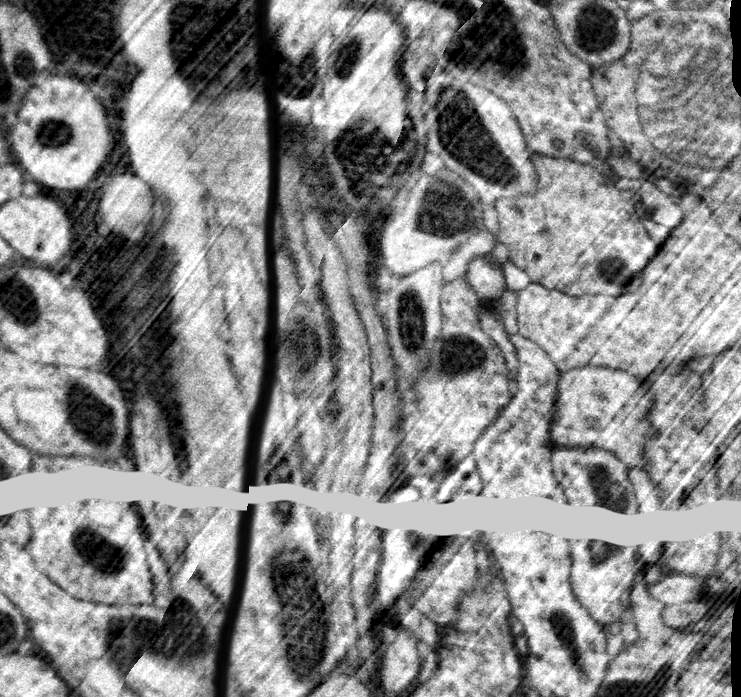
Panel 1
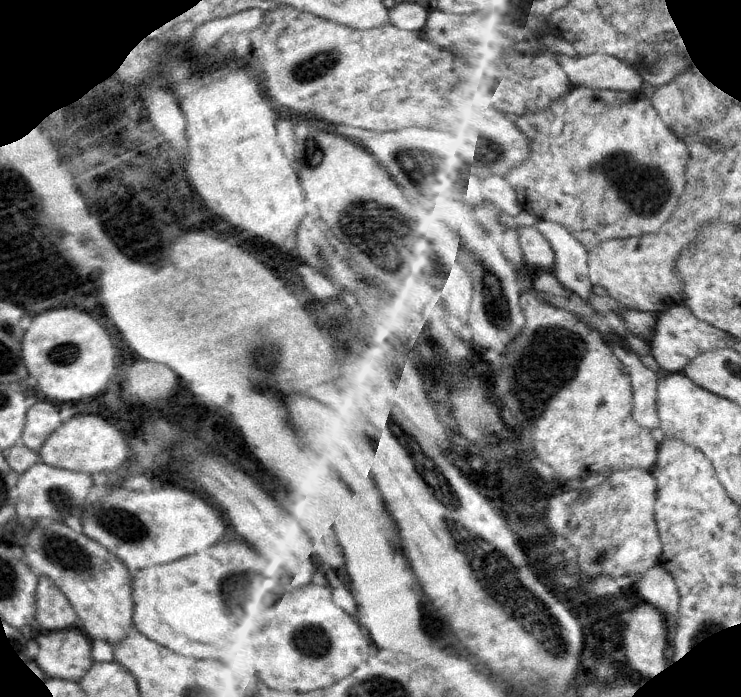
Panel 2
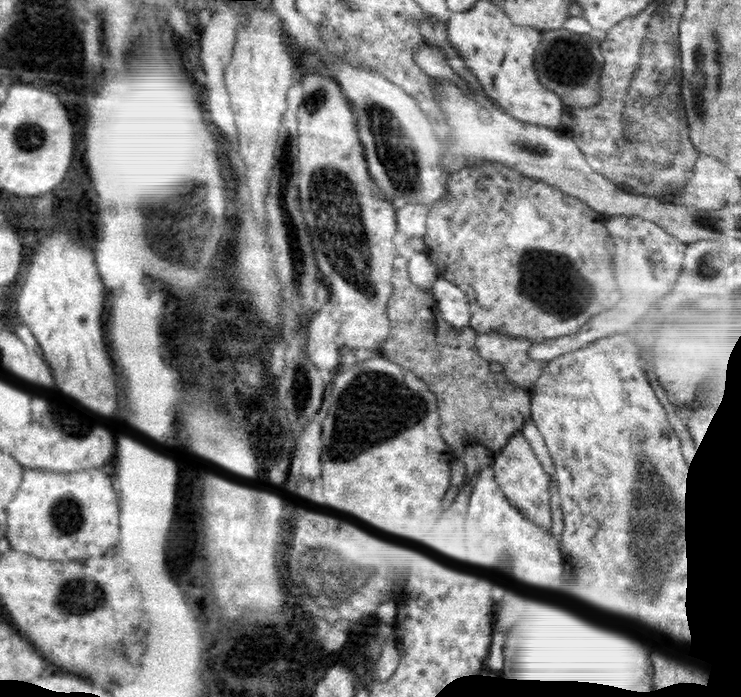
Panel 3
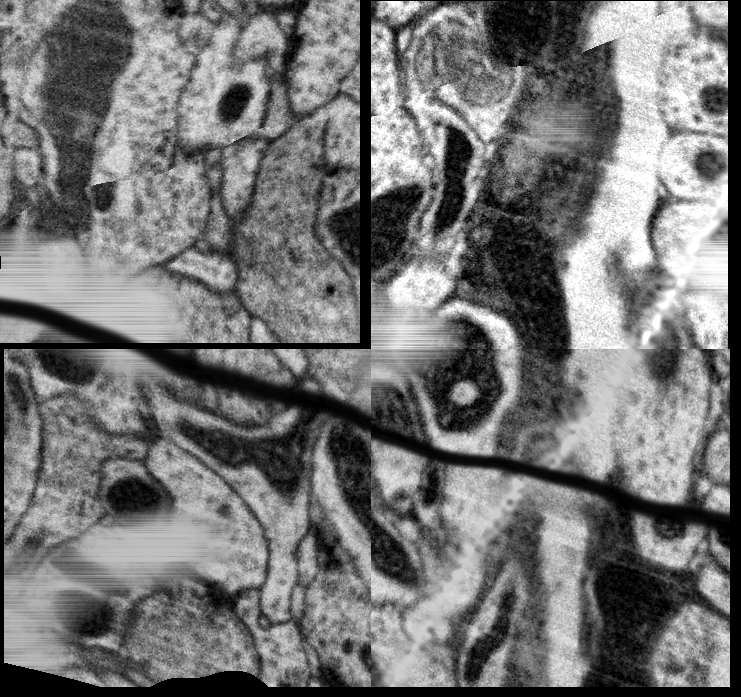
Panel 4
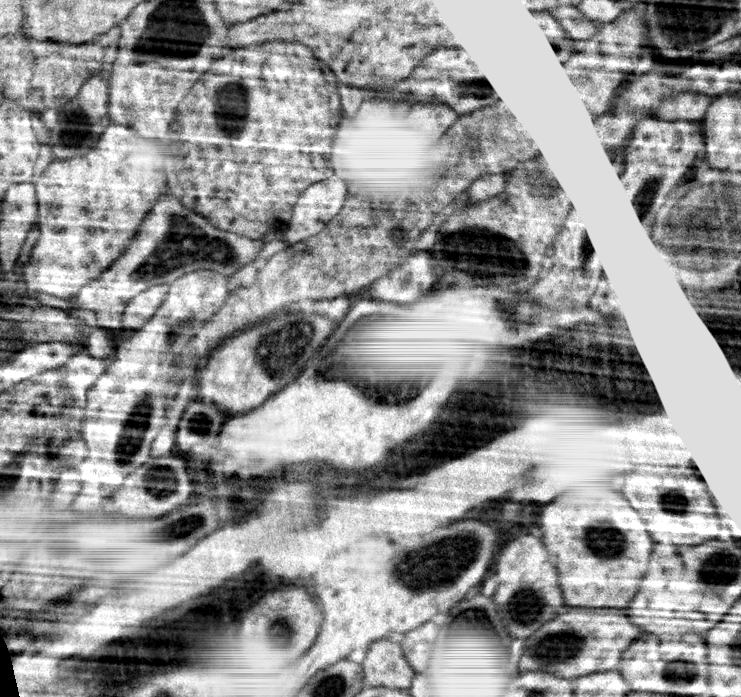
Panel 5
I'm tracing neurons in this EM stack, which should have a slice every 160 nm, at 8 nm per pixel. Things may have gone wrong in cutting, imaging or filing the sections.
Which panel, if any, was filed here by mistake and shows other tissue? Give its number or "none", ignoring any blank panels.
none

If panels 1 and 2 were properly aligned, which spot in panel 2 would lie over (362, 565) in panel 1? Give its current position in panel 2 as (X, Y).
(564, 545)

